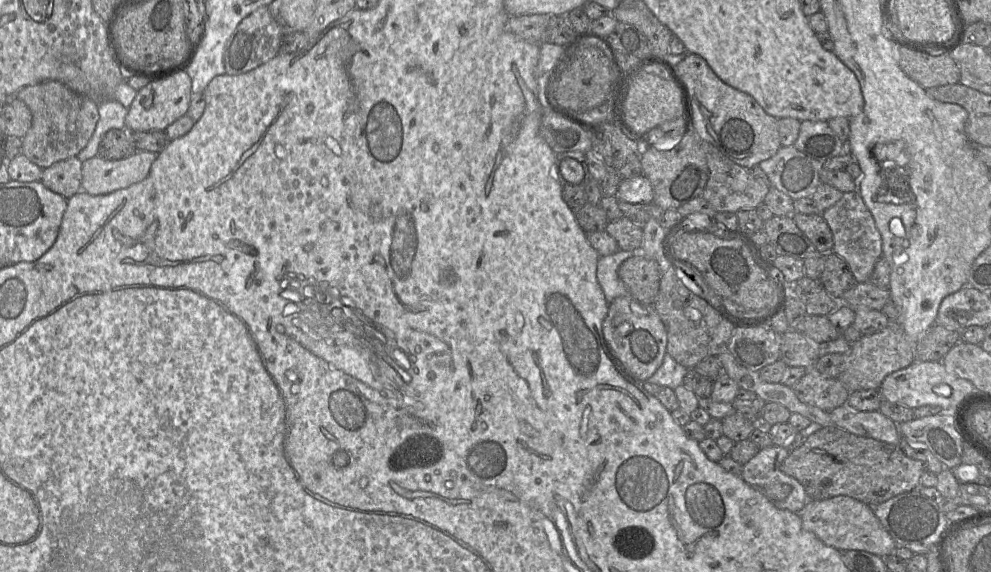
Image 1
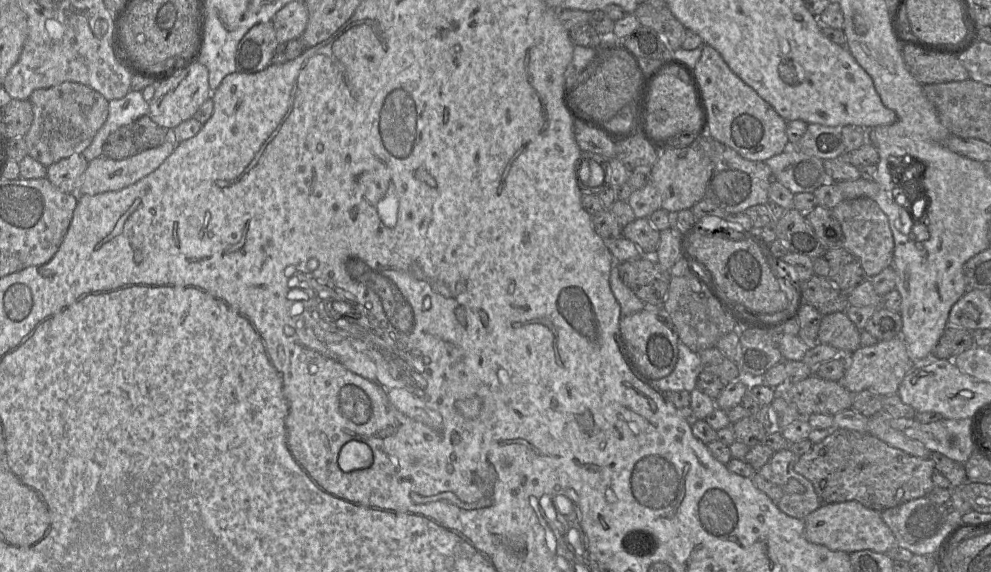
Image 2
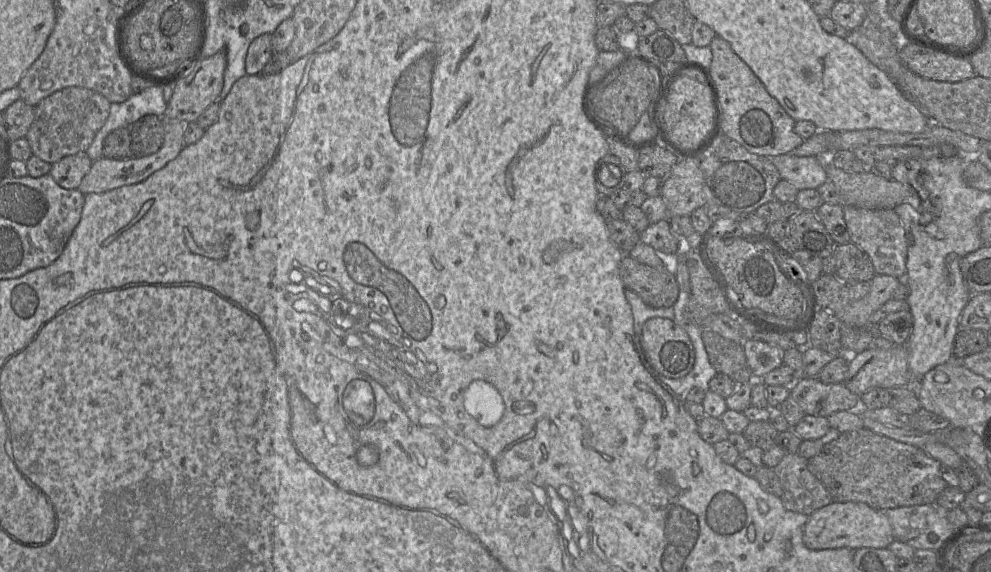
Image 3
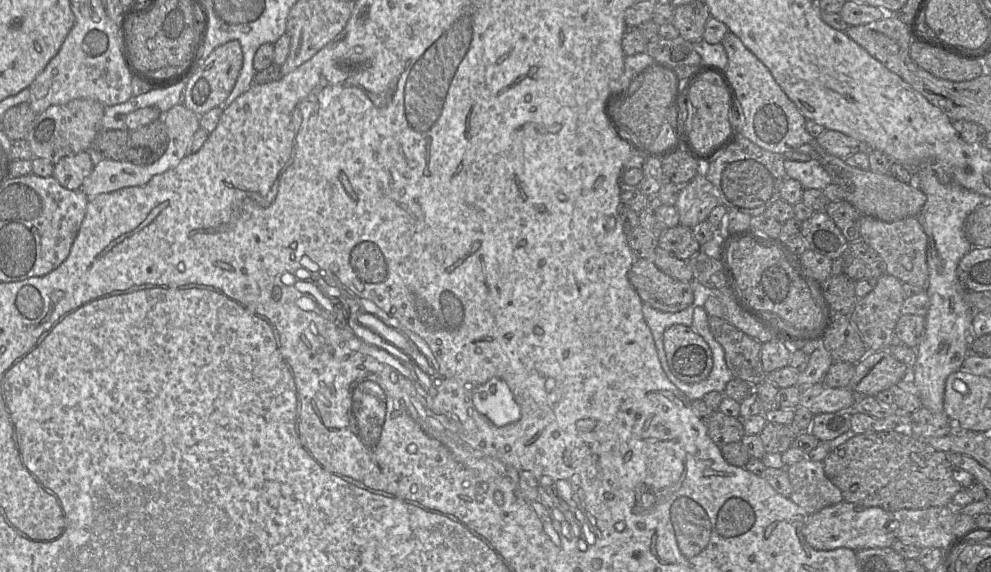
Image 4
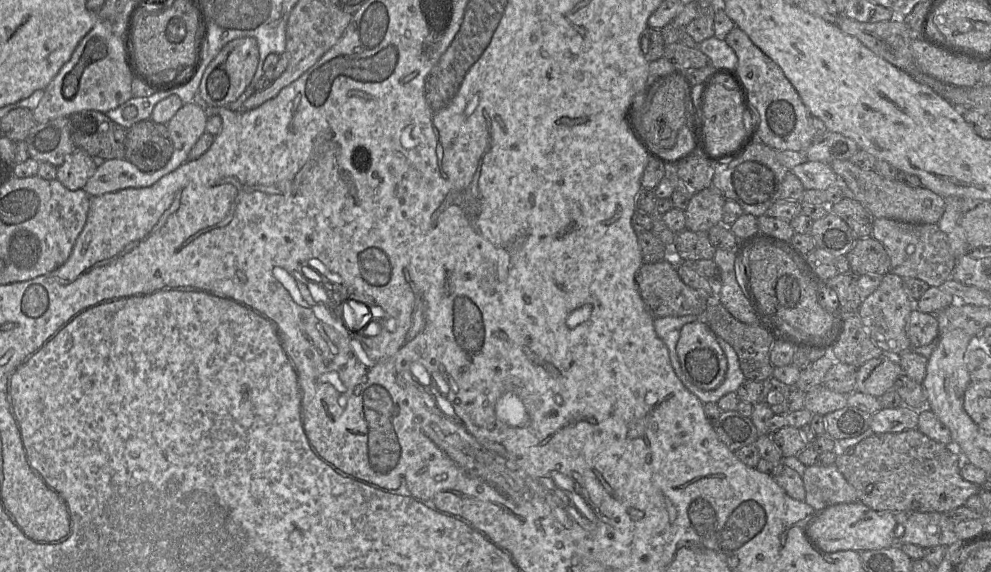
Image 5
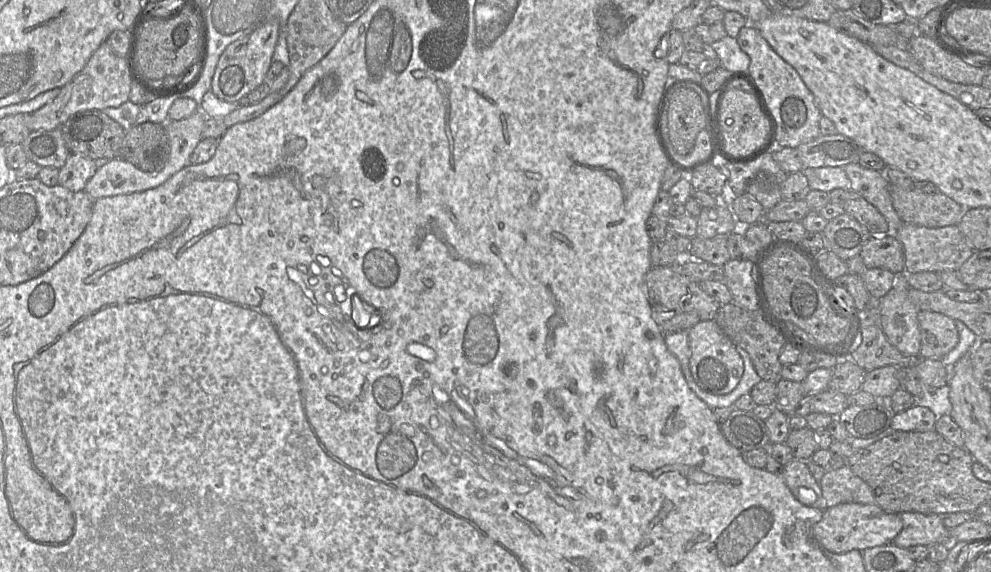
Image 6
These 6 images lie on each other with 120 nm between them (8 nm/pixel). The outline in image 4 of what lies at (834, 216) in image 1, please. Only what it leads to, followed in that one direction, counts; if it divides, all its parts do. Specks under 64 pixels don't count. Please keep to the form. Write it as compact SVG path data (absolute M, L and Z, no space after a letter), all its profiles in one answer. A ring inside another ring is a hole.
M861 215L859 228L861 240L872 247L883 259L886 274L898 278L902 283L910 283L924 291L927 290L930 279L927 264L928 236L916 217L884 222L871 216Z

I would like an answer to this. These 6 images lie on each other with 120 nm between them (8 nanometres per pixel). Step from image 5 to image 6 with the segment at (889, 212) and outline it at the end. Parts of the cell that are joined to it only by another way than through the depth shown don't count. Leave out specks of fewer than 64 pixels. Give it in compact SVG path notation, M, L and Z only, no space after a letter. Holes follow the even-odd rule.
M890 186L893 206L904 224L926 228L958 225L963 207L947 195Z

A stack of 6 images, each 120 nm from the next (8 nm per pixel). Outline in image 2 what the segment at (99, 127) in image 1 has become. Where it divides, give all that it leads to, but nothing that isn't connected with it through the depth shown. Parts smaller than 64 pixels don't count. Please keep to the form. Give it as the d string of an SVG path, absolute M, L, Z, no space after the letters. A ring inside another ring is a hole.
M130 90L123 98L110 100L108 111L105 123L95 135L92 143L82 152L88 162L102 156L104 142L112 132L148 115L149 105L141 91Z

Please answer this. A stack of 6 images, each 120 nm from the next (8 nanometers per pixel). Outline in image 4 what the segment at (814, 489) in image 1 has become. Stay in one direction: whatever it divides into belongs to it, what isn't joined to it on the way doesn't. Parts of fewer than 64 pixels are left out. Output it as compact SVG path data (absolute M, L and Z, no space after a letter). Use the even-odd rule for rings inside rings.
M906 429L856 434L833 448L822 462L825 475L840 489L844 501L887 511L949 506L954 495L963 489L953 478L948 453L935 449Z

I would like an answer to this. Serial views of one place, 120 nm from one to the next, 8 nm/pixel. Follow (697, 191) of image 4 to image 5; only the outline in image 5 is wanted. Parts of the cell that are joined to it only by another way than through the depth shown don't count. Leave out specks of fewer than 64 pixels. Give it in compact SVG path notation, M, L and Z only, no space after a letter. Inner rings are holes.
M711 187L696 192L690 199L685 213L686 228L694 232L705 232L722 221L726 199Z

